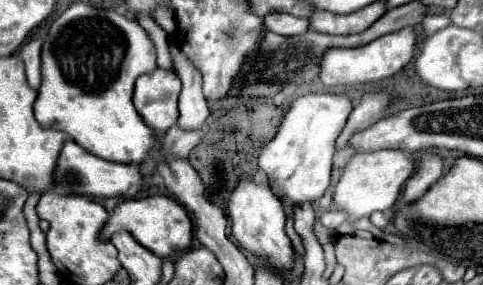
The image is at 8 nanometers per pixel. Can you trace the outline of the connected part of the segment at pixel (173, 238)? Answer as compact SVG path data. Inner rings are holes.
M148 196L148 198L132 198L120 202L114 208L110 220L104 224L100 240L108 242L110 234L122 230L132 234L138 244L146 246L146 250L150 250L160 258L176 256L178 252L188 250L192 246L192 222L188 218L188 212L170 196Z

